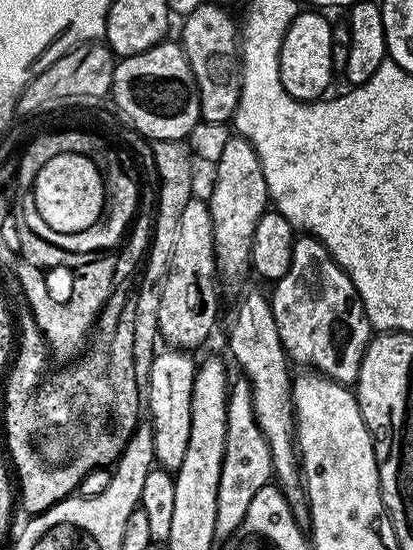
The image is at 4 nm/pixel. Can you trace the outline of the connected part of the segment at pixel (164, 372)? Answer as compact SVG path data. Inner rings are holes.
M164 350L156 352L151 365L147 415L153 418L153 455L164 470L176 473L179 465L183 465L183 453L187 453L187 441L191 437L191 389L195 359L184 350Z

